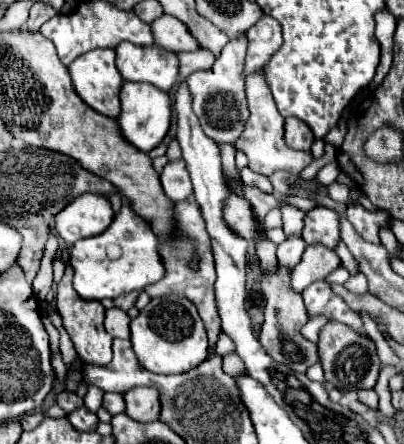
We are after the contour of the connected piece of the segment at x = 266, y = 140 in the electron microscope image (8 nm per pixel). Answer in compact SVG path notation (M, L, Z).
M256 71L246 77L246 93L248 93L248 109L250 119L246 121L246 129L242 137L234 143L234 147L240 151L240 147L248 147L248 159L252 159L252 171L260 175L272 175L274 171L290 171L300 173L306 165L312 163L312 157L306 157L306 153L298 153L296 149L290 149L284 143L282 133L282 121L284 117L278 113L276 103L272 99L270 87L264 79L264 71Z

